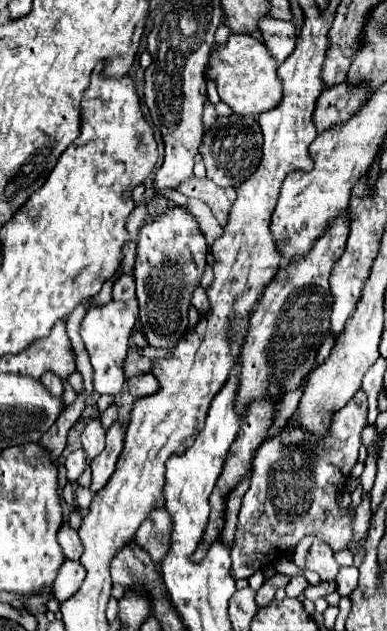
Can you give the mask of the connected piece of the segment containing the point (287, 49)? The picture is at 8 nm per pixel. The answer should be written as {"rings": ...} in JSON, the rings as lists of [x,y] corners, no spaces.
{"rings":[[[270,16],[258,20],[258,30],[262,32],[262,42],[270,50],[272,58],[282,62],[296,46],[296,28],[292,22],[274,20]]]}

